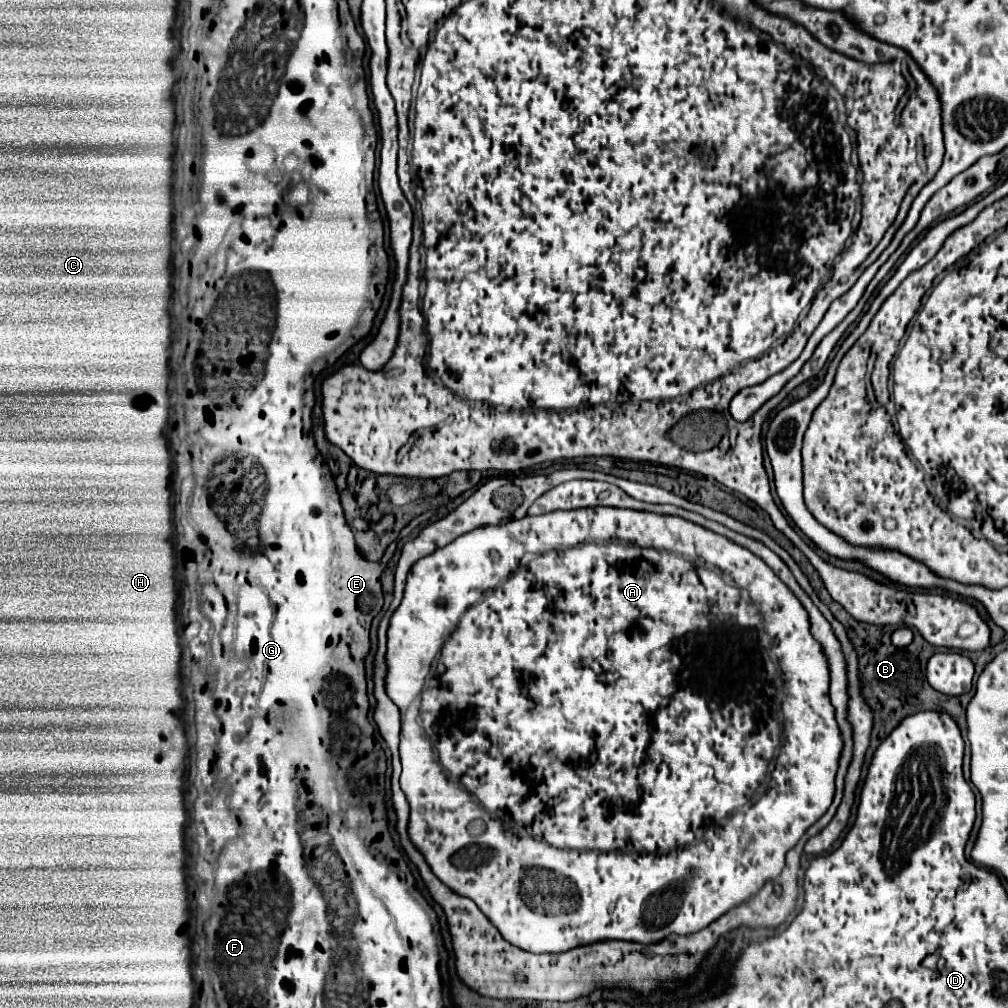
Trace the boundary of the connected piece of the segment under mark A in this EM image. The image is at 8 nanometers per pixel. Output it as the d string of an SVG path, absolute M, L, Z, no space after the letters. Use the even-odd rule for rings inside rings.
M594 506L594 508L580 508L580 510L556 510L556 512L548 512L548 514L540 514L540 516L524 516L524 518L520 518L520 520L510 520L510 522L506 522L506 524L498 524L498 526L478 526L478 528L476 528L476 530L472 530L472 532L470 532L470 534L464 534L464 536L462 536L462 538L456 538L456 540L454 540L454 542L450 542L450 544L448 544L448 546L444 546L444 548L440 548L440 550L436 550L436 552L432 552L432 554L428 554L428 556L424 556L424 558L420 558L420 560L418 560L418 562L416 562L416 564L414 564L414 566L412 566L412 570L410 570L410 574L408 574L408 580L406 580L406 590L404 590L404 598L402 598L402 602L400 602L400 606L398 606L398 608L396 608L396 612L394 612L394 614L392 614L392 618L390 618L390 626L388 626L388 652L386 652L386 678L384 678L384 680L386 680L386 694L388 694L388 696L390 696L390 700L392 700L392 702L394 702L394 704L396 704L396 706L398 706L398 708L399 708L399 709L400 709L400 712L401 712L401 725L402 725L402 717L403 717L403 714L404 714L404 713L405 713L405 712L406 712L406 711L407 711L407 709L408 709L408 708L409 708L409 707L410 707L410 706L411 706L411 704L410 704L410 702L412 702L412 700L414 700L414 696L416 696L416 694L420 694L420 698L422 698L422 704L420 704L420 714L418 714L418 724L420 724L420 728L422 728L422 730L424 730L424 735L423 735L423 734L422 734L422 733L421 733L421 734L419 734L419 731L417 731L417 729L415 729L415 728L409 728L409 736L406 736L406 735L404 735L404 733L403 733L403 731L401 731L401 732L400 732L400 744L399 744L399 753L400 753L400 761L401 761L401 765L402 765L402 774L400 774L400 788L402 788L402 792L404 792L404 796L406 796L406 800L408 800L408 804L410 804L410 820L408 820L408 838L410 838L410 842L412 842L412 844L414 844L414 848L416 848L416 850L418 850L418 852L420 852L420 854L422 854L422 856L424 856L424 860L426 860L426 862L428 862L428 866L430 866L430 868L432 868L432 872L434 872L434 874L436 874L436 876L438 876L438 878L440 878L440 880L442 880L442 882L444 882L444 884L446 884L446 886L448 886L448 888L450 888L450 890L454 890L454 892L456 892L456 894L458 894L458 896L464 896L464 898L470 898L470 900L472 900L472 902L474 902L474 904L476 904L476 906L478 906L478 908L480 908L480 912L482 912L482 914L484 914L484 916L486 916L486 918L488 918L488 920L490 920L490 922L492 922L492 924L494 924L494 926L496 926L496 928L498 928L498 930L500 930L500 934L502 934L502 938L504 938L504 940L506 940L506 942L510 942L510 944L512 944L512 946L516 946L516 948L522 948L522 950L526 950L526 952L538 952L538 954L540 954L540 952L546 952L546 954L560 954L560 952L568 952L568 950L572 950L572 948L578 948L578 946L590 946L590 944L596 944L596 942L602 942L602 940L626 940L626 942L638 942L638 944L658 944L658 942L662 942L662 940L664 940L664 938L668 938L668 936L670 936L670 934L694 934L694 932L700 932L700 930L704 930L704 928L706 928L706 926L710 926L710 924L712 924L712 922L714 922L714 920L716 920L716 918L720 918L720 916L722 916L722 914L726 914L726 912L728 912L728 910L732 910L732 908L736 908L736 906L740 906L740 904L744 904L744 902L748 902L748 900L752 900L752 898L754 898L754 896L756 896L756 894L758 894L758 892L760 892L760 890L762 890L762 886L764 886L764 884L766 884L766 882L772 882L772 880L776 880L776 878L778 878L778 876L780 876L780 872L782 872L782 868L784 868L784 856L786 856L786 852L788 852L788 850L792 850L792 846L796 846L796 842L798 842L798 840L800 840L800 838L802 838L802 834L804 834L804 832L806 832L806 830L808 830L808 828L810 828L810 826L812 826L812 824L814 824L814 822L816 822L816 818L820 818L820 816L824 816L824 812L826 812L826 810L828 810L828 806L830 806L830 804L832 804L832 798L834 798L834 778L836 778L836 770L838 770L838 760L840 760L840 754L842 754L842 748L844 748L844 742L842 742L842 736L840 736L840 728L838 728L838 722L836 722L836 718L834 718L834 706L832 706L832 702L830 702L830 698L828 698L828 690L830 690L830 668L828 668L828 658L826 658L826 654L824 654L824 648L822 648L822 644L820 644L820 642L818 642L818 640L816 640L816 638L814 638L814 636L812 636L812 632L810 632L810 618L808 618L808 612L806 612L806 610L804 610L804 606L802 606L802 604L800 604L800 600L798 600L798 598L796 598L796 596L794 596L794 594L792 594L792 590L788 590L788 586L784 586L784 582L782 582L782 580L780 580L780 578L778 578L778 576L776 576L776 574L774 574L774 570L772 570L772 568L768 568L768 566L766 566L766 564L764 564L764 562L762 562L762 560L760 560L760 558L758 558L758 556L756 556L756 554L752 554L752 552L750 552L750 550L748 550L748 548L744 548L744 546L736 546L736 542L732 542L732 540L728 540L728 538L726 538L726 536L720 536L720 534L716 534L716 532L712 532L712 530L708 530L708 528L704 528L704 526L698 526L698 524L694 524L694 522L690 522L690 520L684 520L684 518L680 518L680 516L668 516L668 514L654 514L654 512L642 512L642 510L620 510L620 508L612 508L612 506ZM548 546L570 546L570 548L560 548L560 550L548 550ZM526 552L536 552L536 554L532 554L532 560L530 560L530 562L526 562L526 564L524 564L524 568L522 568L522 572L514 572L514 570L512 570L512 566L516 566L516 562L518 562L518 566L520 566L520 558L522 558L522 556L524 556L524 554L526 554ZM434 656L436 656L436 662L438 662L438 664L436 664L436 668L434 668L434 672L432 672L432 678L428 678L428 686L426 686L426 688L424 688L424 678L426 678L426 676L428 676L428 672L430 672L430 664L432 664L432 660L434 660ZM766 668L780 668L780 670L782 670L782 672L784 672L784 688L786 688L786 694L788 694L788 696L786 696L786 702L784 702L784 704L782 704L782 706L778 706L778 700L776 700L776 698L768 698L768 696L766 696L766 694L764 694L764 690L762 690L762 672L768 672L768 670L766 670ZM784 750L792 750L792 762L788 762L788 758L784 758ZM448 778L452 778L452 782L456 782L456 784L460 784L460 786L462 786L462 788L466 788L466 790L468 790L468 792L470 792L470 794L472 794L472 796L474 796L474 798L476 798L476 800L478 800L478 802L480 802L480 804L482 804L482 806L484 806L484 808L486 808L486 810L480 810L480 806L476 806L476 802L472 802L472 798L468 798L468 794L464 794L464 790L460 790L460 786L456 786L456 784L452 784L452 782L450 782L450 780L448 780ZM764 786L766 786L766 790L764 790L764 792L762 792L762 796L760 796L760 798L758 798L758 800L756 800L756 802L754 802L754 804L750 804L750 810L736 810L736 808L744 808L744 806L746 806L746 804L748 804L748 802L752 802L752 798L754 798L754 796L756 796L756 794L758 794L758 792L760 792L760 790L762 790L762 788L764 788ZM474 820L482 820L482 822L484 822L484 824L486 824L486 830L484 830L484 832L480 832L480 834L474 834L474 832L470 832L470 822L474 822ZM534 840L544 840L544 842L546 842L546 844L548 844L548 846L554 846L554 848L558 848L558 850L576 850L576 852L598 852L598 856L600 856L600 854L602 854L602 856L600 856L600 860L598 860L598 858L596 858L596 862L570 862L570 864L568 864L568 862L538 862L538 858L530 858L530 860L528 860L528 858L526 858L526 860L520 860L520 854L522 854L522 850L520 850L520 846L532 846L532 844L536 844L536 842L534 842Z

